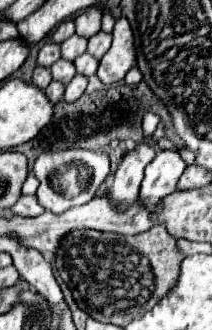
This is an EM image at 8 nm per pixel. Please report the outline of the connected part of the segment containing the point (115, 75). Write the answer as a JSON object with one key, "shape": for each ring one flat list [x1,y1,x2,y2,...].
{"shape":[[120,16,112,30,112,46,104,54,98,66,98,78,104,84,114,84,126,76,126,72,136,64,136,50,134,50,134,36,130,24,124,16]]}

